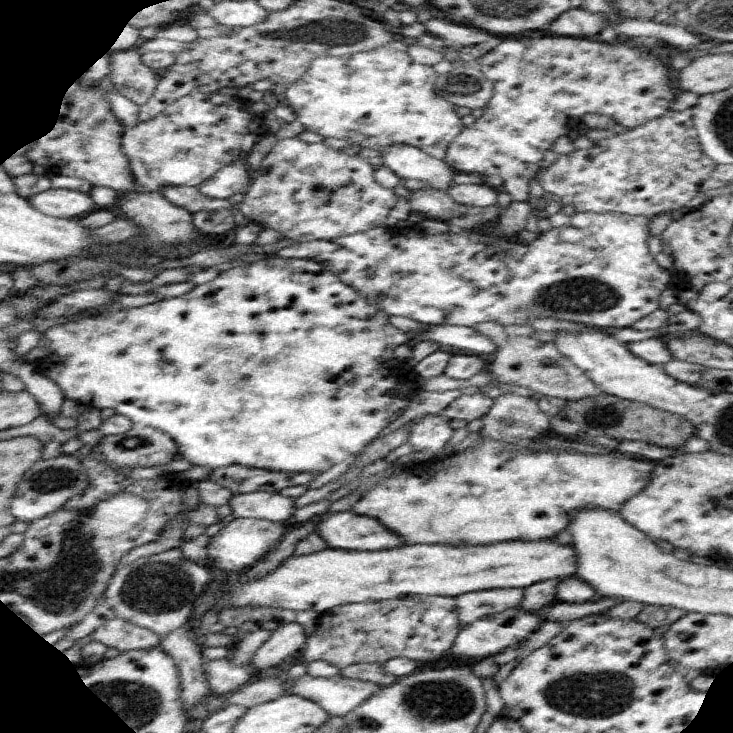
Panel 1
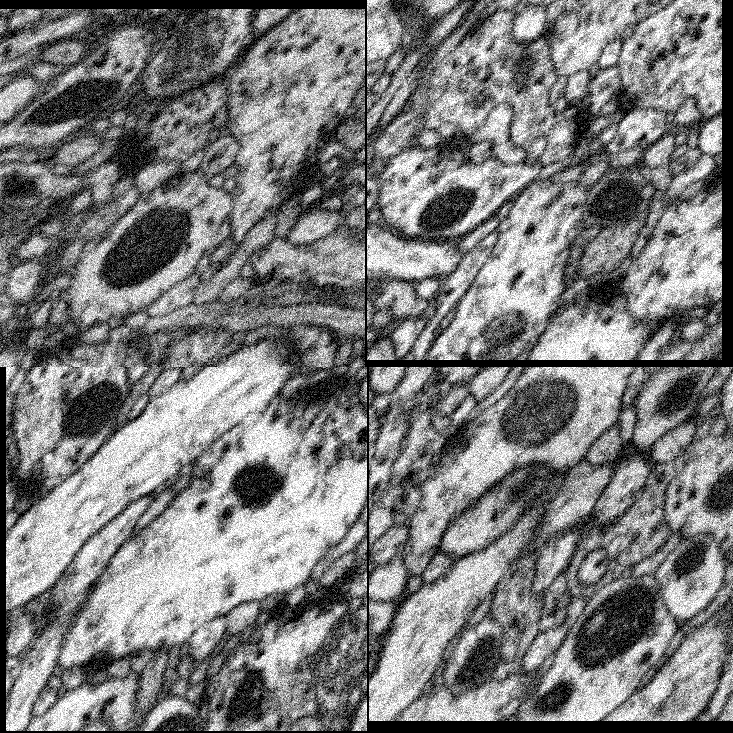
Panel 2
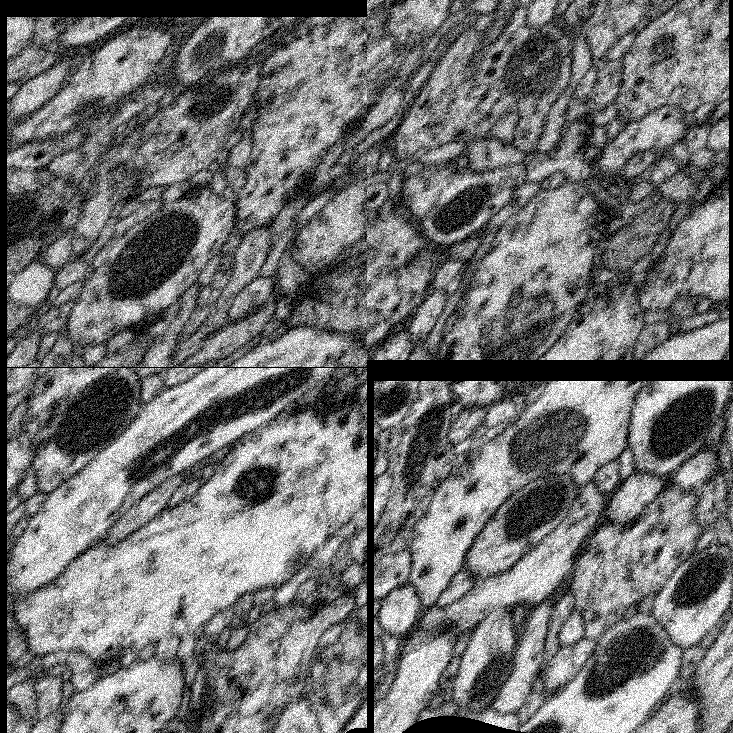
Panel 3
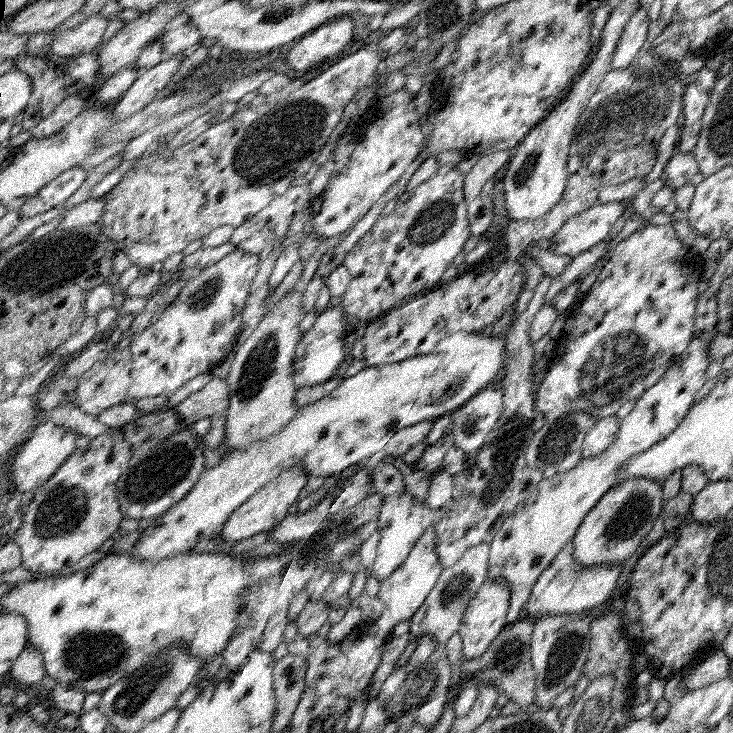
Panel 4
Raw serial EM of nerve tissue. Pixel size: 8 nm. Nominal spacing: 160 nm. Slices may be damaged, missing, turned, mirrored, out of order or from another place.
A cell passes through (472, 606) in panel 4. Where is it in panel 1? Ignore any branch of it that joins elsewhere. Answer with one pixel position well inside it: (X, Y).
(275, 506)

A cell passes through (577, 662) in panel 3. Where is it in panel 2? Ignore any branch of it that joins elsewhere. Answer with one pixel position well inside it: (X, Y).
(546, 644)

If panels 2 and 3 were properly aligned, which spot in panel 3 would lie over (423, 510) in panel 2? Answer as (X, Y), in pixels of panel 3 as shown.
(428, 536)

